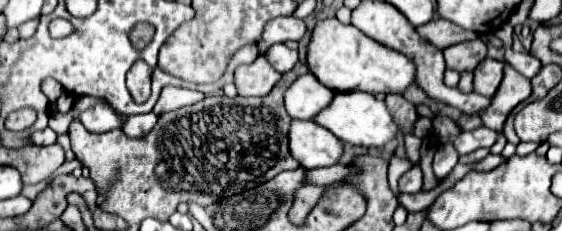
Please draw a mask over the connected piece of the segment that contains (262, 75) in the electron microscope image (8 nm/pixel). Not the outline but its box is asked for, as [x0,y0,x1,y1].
[234,55,282,95]

